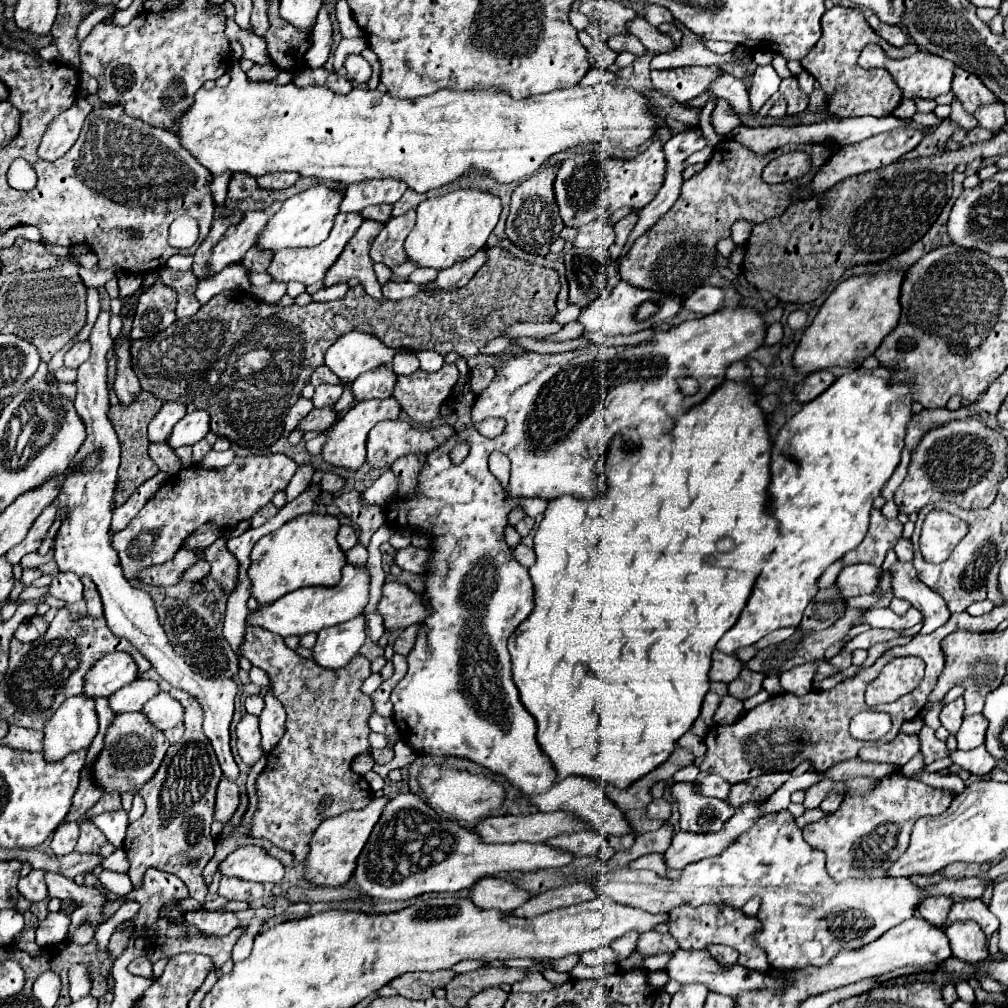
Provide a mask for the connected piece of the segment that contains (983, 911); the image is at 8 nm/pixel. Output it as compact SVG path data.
M966 898L966 900L954 902L954 904L952 904L952 910L950 910L950 914L948 914L946 924L956 922L956 920L974 920L974 922L978 922L988 938L990 938L990 934L992 934L994 930L998 930L998 920L996 920L996 916L988 910L988 906L986 906L986 902L984 902L982 898L974 898L974 900Z

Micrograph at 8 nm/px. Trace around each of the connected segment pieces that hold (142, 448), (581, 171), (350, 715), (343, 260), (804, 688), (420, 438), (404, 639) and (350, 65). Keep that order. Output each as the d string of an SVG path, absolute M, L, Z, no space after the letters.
M140 392L140 398L136 402L132 402L130 406L118 404L118 406L110 408L110 420L118 434L120 446L122 446L122 462L120 462L120 470L118 470L118 480L120 480L118 490L120 492L114 496L116 506L122 506L140 484L144 484L146 480L154 478L160 472L160 468L148 456L150 442L148 442L148 434L146 434L146 428L148 428L150 420L156 416L156 412L160 410L160 406L162 406L162 402L158 398L154 398L150 392Z
M654 140L646 152L630 160L602 160L598 152L574 154L562 162L556 180L554 194L560 208L560 216L566 226L578 228L596 218L608 218L614 210L622 206L644 208L664 184L664 142Z
M246 622L240 654L268 672L274 696L284 704L288 716L286 732L268 754L268 764L256 780L260 810L254 816L250 834L270 840L304 862L308 844L324 820L348 810L360 810L370 802L368 782L364 782L362 794L362 776L350 768L354 756L370 750L368 736L372 730L368 718L374 712L374 702L360 690L362 682L372 674L370 660L358 654L344 668L326 670L312 658L302 658L286 648L280 636L250 622Z
M364 220L362 226L358 228L358 232L352 236L352 240L346 244L340 258L336 260L334 268L328 270L328 274L324 278L324 286L332 286L338 282L348 282L350 278L358 278L360 284L364 286L364 290L372 298L380 300L382 288L380 288L380 282L376 280L376 274L372 268L374 260L370 258L370 246L382 228L384 228L382 222Z
M804 664L802 668L792 668L780 676L780 686L784 692L794 696L804 696L812 690L812 676L816 674L816 664Z
M388 420L376 424L368 434L366 462L372 468L390 468L394 460L408 454L430 454L442 446L454 430L450 426L440 426L434 430L418 430L402 420Z
M418 624L408 626L408 628L398 636L398 640L396 640L396 644L394 644L394 652L404 654L404 656L410 654L412 648L414 648L414 644L416 644L416 636L418 636L418 630L420 630L419 627Z
M348 54L344 68L346 68L346 72L348 72L348 78L350 78L352 82L358 82L358 84L368 82L368 78L370 78L370 74L372 74L370 64L368 64L360 54L358 54L358 56L356 56L356 54Z

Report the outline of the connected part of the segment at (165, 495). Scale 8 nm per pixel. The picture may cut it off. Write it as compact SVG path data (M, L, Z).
M284 454L246 456L226 468L182 468L160 486L160 490L122 532L112 536L112 546L120 556L124 576L128 580L136 580L142 568L172 560L184 538L202 524L214 522L226 530L234 528L242 520L248 520L258 508L272 500L276 490L284 490L288 486L294 472L296 462Z

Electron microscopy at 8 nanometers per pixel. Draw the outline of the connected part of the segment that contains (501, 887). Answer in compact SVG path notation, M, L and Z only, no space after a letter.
M486 876L470 888L470 900L478 908L496 908L502 912L510 912L524 904L528 898L530 896L522 888L494 876Z

